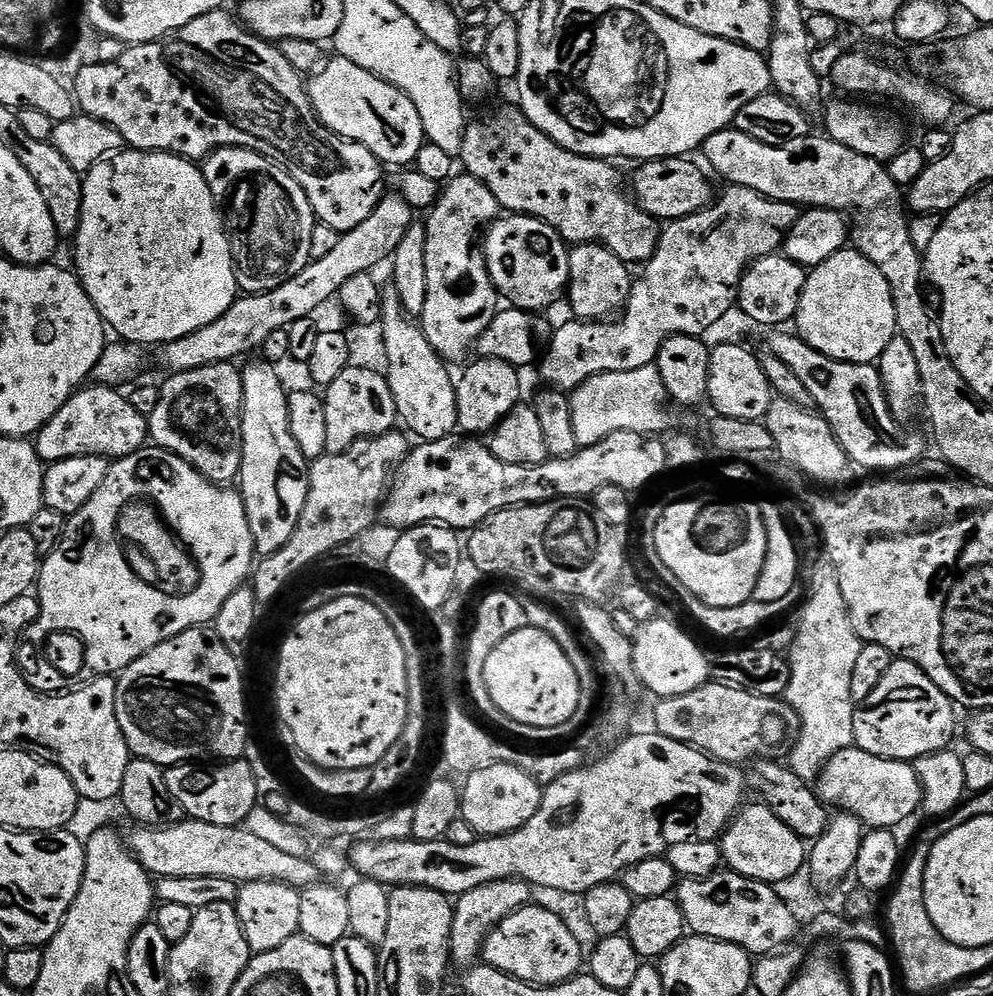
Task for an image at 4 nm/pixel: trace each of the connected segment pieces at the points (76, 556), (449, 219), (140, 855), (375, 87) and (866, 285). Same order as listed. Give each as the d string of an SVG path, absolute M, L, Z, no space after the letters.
M145 446L134 454L111 461L102 486L98 486L98 490L90 498L90 502L82 506L82 510L68 517L66 534L62 542L58 542L58 546L49 556L43 557L38 581L40 618L28 627L26 635L18 645L18 667L24 674L25 682L39 692L63 694L83 685L86 678L103 678L123 672L135 660L142 658L144 652L154 650L154 646L186 630L211 625L218 610L226 606L226 598L230 598L234 590L245 587L254 568L255 550L250 534L250 522L246 522L244 499L235 487L213 484L201 472L194 470L194 466L170 454L165 448Z
M456 174L443 185L436 204L427 213L426 306L418 317L430 346L446 362L467 361L486 326L502 308L502 297L492 284L484 261L484 237L502 209L494 194L480 180Z
M185 818L179 824L168 828L150 828L147 826L133 827L132 837L127 837L126 843L136 860L149 874L156 878L173 876L174 878L230 878L241 886L254 882L282 882L291 888L303 890L311 884L319 884L322 875L315 868L309 857L294 857L278 850L261 838L252 834L247 826L214 826L210 822Z
M333 55L331 59L332 61L328 65L325 63L307 81L308 97L319 120L334 134L366 146L366 150L370 150L370 154L374 154L380 159L381 165L411 165L419 154L420 148L426 143L422 114L418 114L414 102L410 102L410 98L406 98L406 94L402 94L402 90L398 90L390 82L370 74L370 70L362 70L362 66L354 66L354 62L341 56Z
M846 246L807 273L794 328L814 350L830 358L851 364L876 364L898 334L890 282L870 258Z

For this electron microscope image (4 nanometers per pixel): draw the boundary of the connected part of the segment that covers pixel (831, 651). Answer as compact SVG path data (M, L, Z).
M821 562L812 572L808 601L800 612L792 652L787 653L792 673L783 699L800 719L800 736L790 753L790 767L798 778L809 782L819 780L820 772L834 754L853 747L854 714L858 706L850 694L850 674L854 674L861 643L850 622L842 586L838 586L836 565Z

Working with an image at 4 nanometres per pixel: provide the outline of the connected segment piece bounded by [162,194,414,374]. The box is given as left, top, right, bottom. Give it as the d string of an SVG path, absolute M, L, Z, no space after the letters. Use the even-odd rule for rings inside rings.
M399 194L385 195L380 204L354 230L343 233L337 244L326 254L326 258L311 259L308 265L294 278L269 292L241 295L222 318L210 322L202 330L186 338L163 345L164 364L169 373L198 370L203 364L227 364L235 361L235 356L254 353L276 330L288 329L299 319L315 317L319 308L328 299L335 297L354 278L363 272L371 273L380 263L387 261L398 250L398 242L406 238L414 223L414 210Z

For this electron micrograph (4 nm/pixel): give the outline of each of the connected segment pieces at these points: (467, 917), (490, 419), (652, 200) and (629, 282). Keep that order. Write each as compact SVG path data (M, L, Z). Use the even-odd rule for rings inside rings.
M502 879L498 882L486 883L478 886L466 894L457 897L453 905L452 925L450 926L450 957L451 963L460 970L475 965L481 959L484 943L500 921L504 921L510 914L525 907L533 901L534 890L522 880Z
M476 358L468 366L469 368L456 380L458 428L461 433L480 438L483 437L483 432L485 434L495 432L502 418L510 414L510 410L514 410L516 405L521 403L521 373L510 362L502 362L498 358L489 360Z
M671 156L665 160L645 160L632 176L631 195L636 205L658 222L681 220L713 203L712 184L704 177L705 169L691 164L691 159Z
M578 244L568 253L570 274L566 289L566 301L572 307L571 315L578 320L603 320L619 317L628 305L634 283L629 265L618 254L601 244Z

